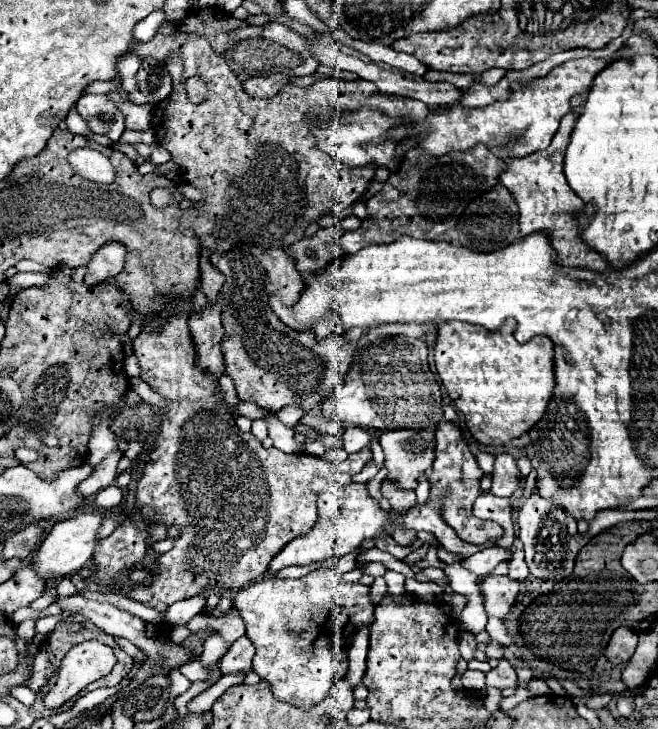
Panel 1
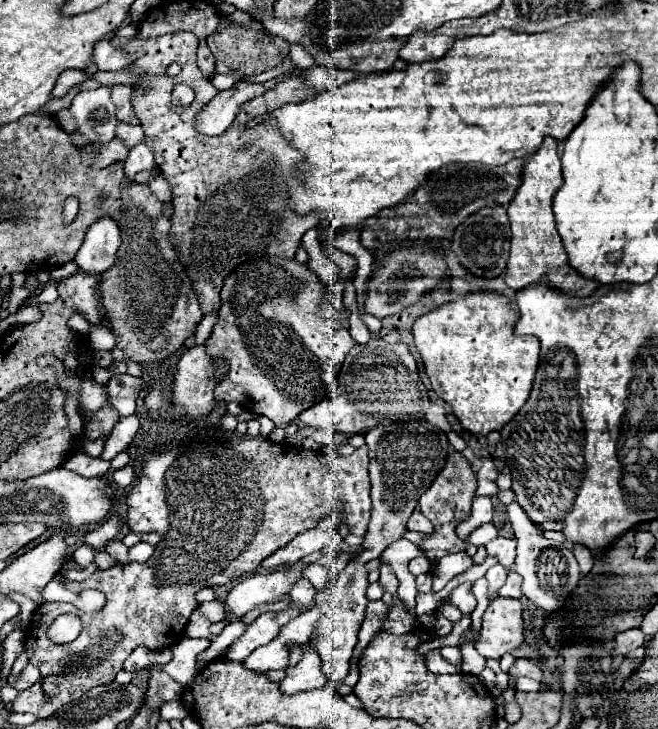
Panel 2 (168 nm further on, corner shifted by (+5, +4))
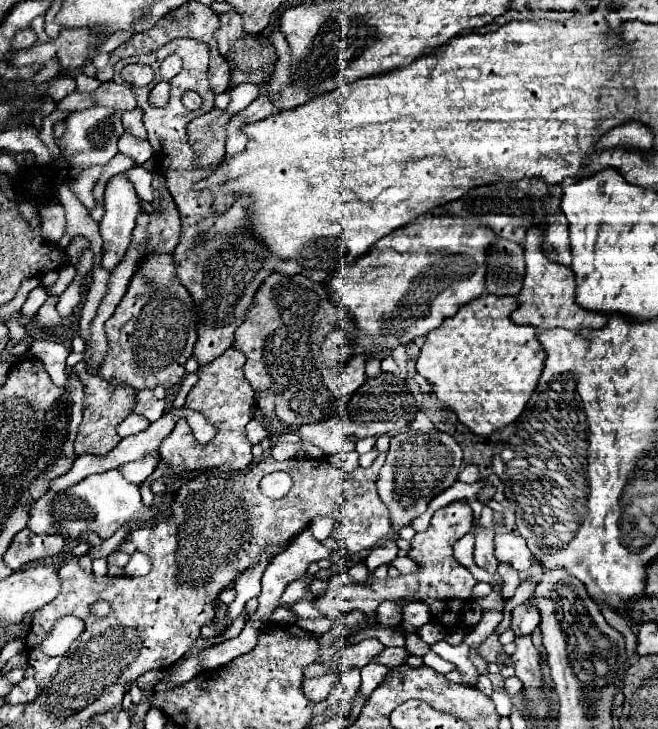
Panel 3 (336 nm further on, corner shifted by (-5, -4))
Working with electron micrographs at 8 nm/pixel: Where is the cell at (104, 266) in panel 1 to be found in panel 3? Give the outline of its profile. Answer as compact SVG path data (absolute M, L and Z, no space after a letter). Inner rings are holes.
M115 175L107 181L105 187L105 197L103 197L103 205L105 205L105 215L103 221L99 223L101 229L101 237L103 237L103 257L101 257L101 267L105 271L113 271L115 265L121 263L121 259L125 257L125 251L131 243L131 233L135 229L135 219L141 211L139 205L139 197L133 189L133 183L125 177L125 175Z

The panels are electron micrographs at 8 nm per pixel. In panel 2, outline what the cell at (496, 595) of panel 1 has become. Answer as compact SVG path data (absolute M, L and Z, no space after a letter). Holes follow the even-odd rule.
M495 597L495 601L489 605L489 609L483 615L483 625L481 625L481 635L479 641L475 643L475 649L486 659L499 660L505 653L510 653L513 649L521 647L525 643L525 629L523 629L523 605L515 599L505 599L505 597Z

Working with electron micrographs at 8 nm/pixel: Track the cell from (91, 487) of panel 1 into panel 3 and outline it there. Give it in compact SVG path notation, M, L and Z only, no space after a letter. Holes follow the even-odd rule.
M129 415L129 417L117 427L117 435L119 435L119 437L135 435L135 433L147 429L147 425L149 425L149 421L147 421L145 417L141 417L141 415Z

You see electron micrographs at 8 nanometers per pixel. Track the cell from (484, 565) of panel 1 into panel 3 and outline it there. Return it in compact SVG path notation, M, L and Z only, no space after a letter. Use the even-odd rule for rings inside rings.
M495 535L495 557L509 563L515 571L527 571L533 563L531 551L521 535Z

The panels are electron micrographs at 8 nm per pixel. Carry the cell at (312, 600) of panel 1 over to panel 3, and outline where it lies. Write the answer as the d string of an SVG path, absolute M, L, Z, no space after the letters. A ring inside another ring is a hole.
M325 673L325 675L321 675L321 677L313 677L313 679L303 679L303 693L305 693L305 697L307 699L311 699L311 701L323 701L323 699L327 699L327 695L329 695L329 691L333 689L333 685L337 683L337 675L335 673Z

